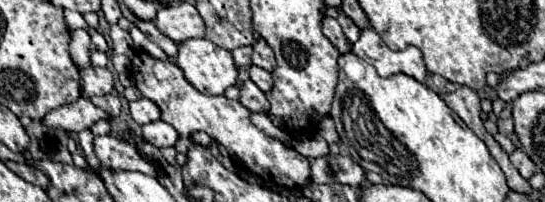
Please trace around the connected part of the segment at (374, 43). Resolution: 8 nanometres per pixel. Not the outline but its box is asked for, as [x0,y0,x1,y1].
[351,28,427,82]

